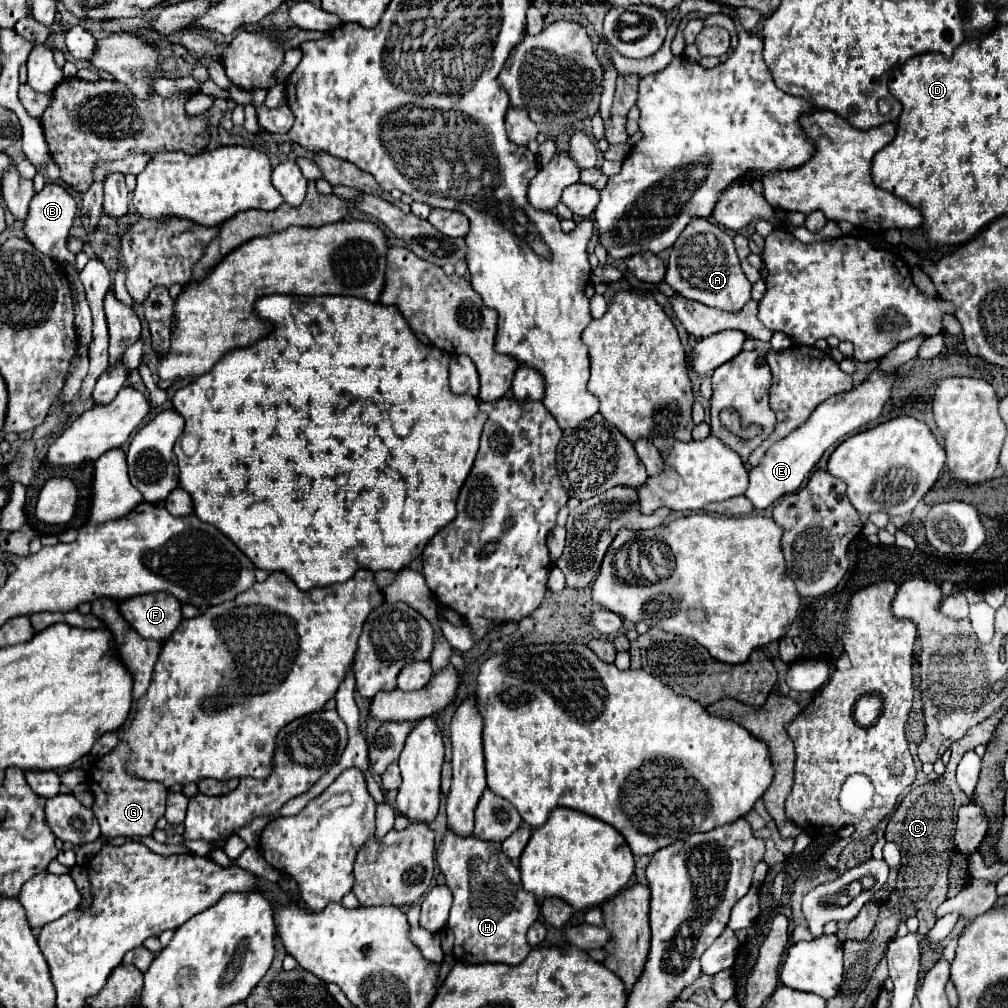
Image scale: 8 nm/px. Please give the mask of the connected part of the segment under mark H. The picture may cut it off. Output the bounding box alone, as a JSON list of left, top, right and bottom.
[436,829,540,965]

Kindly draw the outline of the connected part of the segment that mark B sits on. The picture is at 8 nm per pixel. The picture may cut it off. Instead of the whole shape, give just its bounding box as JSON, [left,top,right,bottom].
[24,183,78,267]

